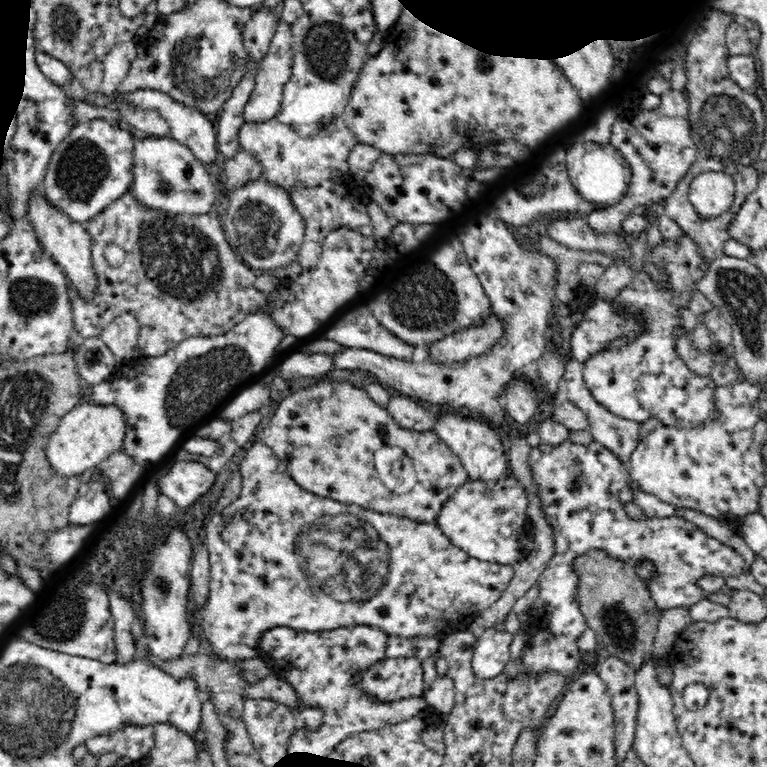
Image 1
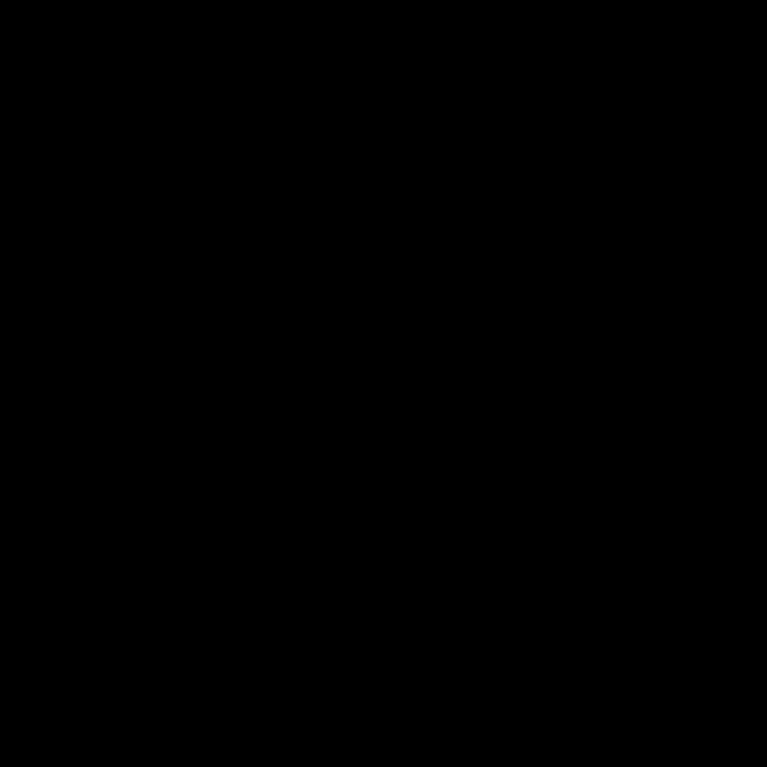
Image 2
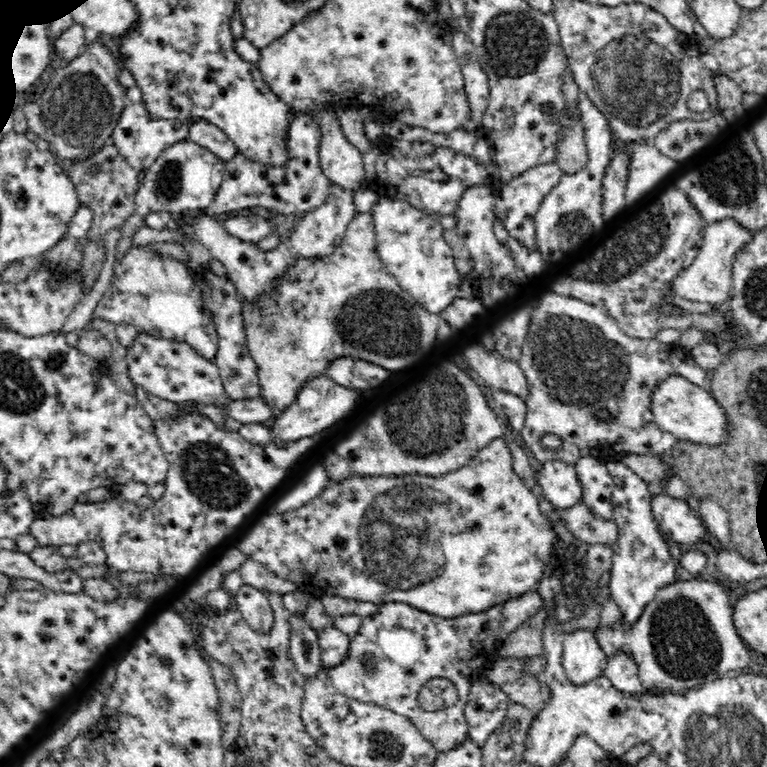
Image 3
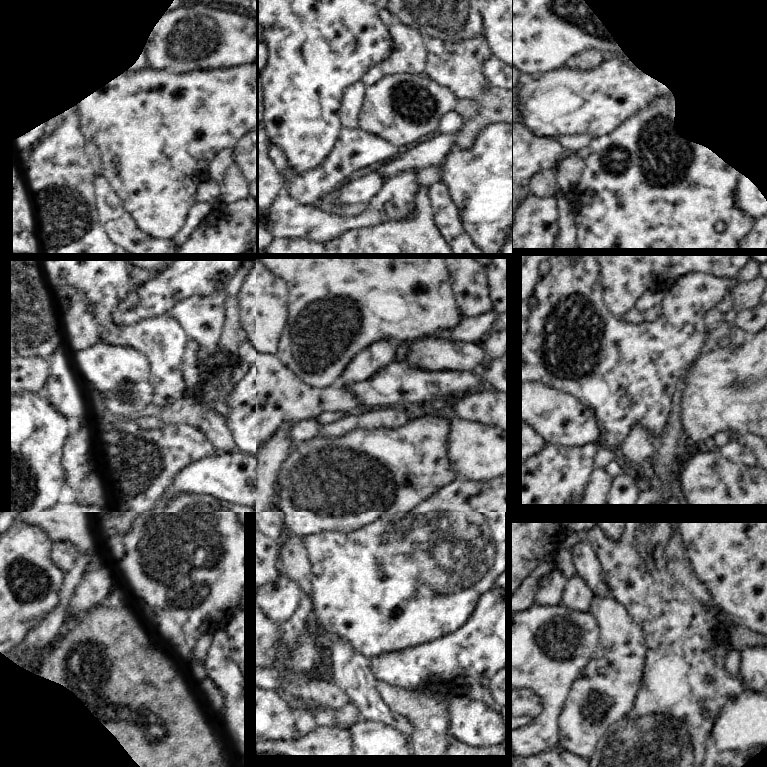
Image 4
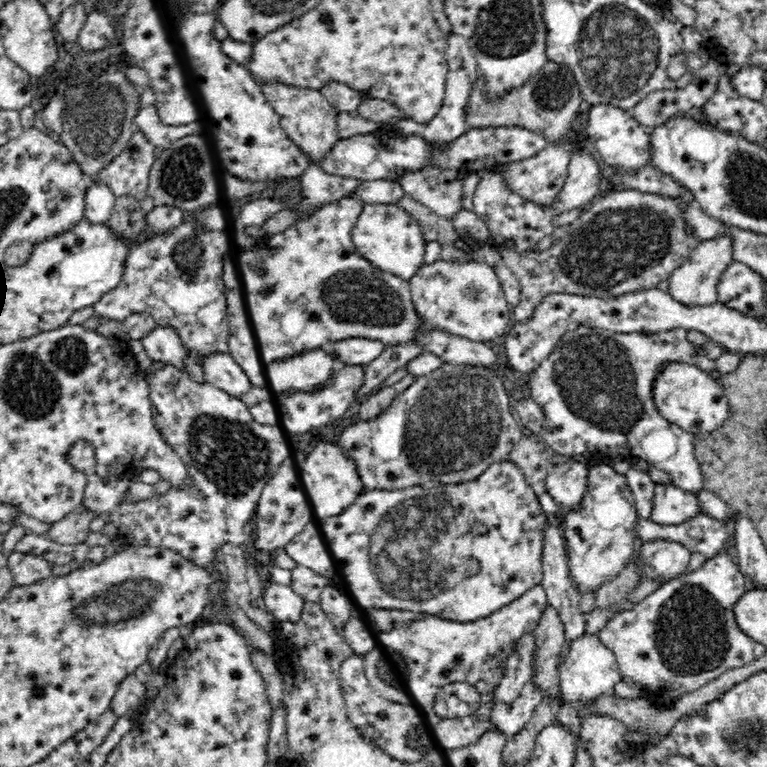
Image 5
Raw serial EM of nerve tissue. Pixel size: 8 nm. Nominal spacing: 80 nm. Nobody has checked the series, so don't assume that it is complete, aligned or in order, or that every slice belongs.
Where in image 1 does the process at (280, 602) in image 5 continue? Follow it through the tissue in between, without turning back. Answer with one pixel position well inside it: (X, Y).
(490, 655)

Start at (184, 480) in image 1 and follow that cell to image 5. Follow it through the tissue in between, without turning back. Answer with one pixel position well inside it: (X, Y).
(567, 484)

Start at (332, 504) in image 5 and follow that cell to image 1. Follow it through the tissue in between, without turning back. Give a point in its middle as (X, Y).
(484, 520)

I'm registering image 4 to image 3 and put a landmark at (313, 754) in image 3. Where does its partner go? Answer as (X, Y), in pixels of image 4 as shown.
(661, 670)

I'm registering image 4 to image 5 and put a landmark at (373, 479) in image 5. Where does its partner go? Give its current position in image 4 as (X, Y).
(432, 476)

